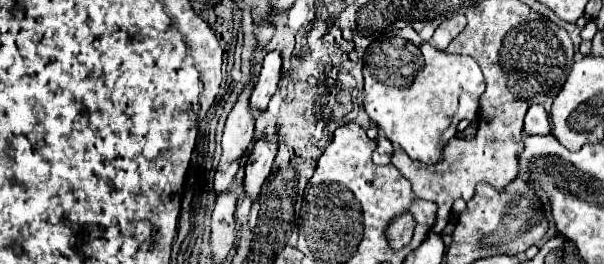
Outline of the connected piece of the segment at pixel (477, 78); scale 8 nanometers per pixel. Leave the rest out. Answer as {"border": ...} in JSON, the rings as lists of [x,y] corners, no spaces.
{"border":[[[405,27],[405,29],[399,29],[399,31],[391,31],[387,33],[385,37],[377,39],[375,43],[371,43],[365,51],[365,67],[363,67],[363,75],[365,75],[365,111],[367,115],[371,117],[371,121],[377,123],[377,127],[387,135],[387,139],[401,147],[411,159],[415,161],[421,161],[421,163],[427,163],[427,165],[433,165],[433,163],[439,163],[443,159],[443,149],[445,145],[449,143],[449,139],[453,139],[457,135],[457,123],[461,119],[475,119],[477,117],[477,111],[479,111],[479,97],[483,95],[485,91],[485,81],[483,81],[483,75],[481,75],[481,69],[477,67],[475,59],[469,57],[469,55],[449,55],[445,51],[439,51],[435,47],[431,47],[427,41],[423,41],[415,29],[411,27]]]}

